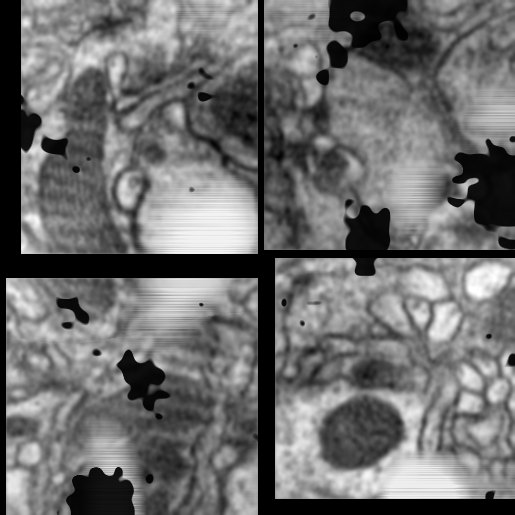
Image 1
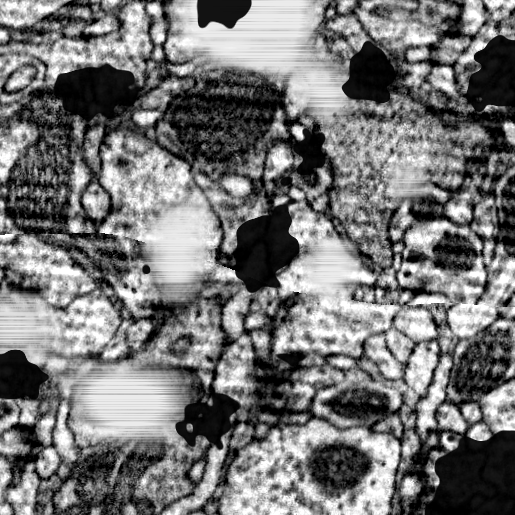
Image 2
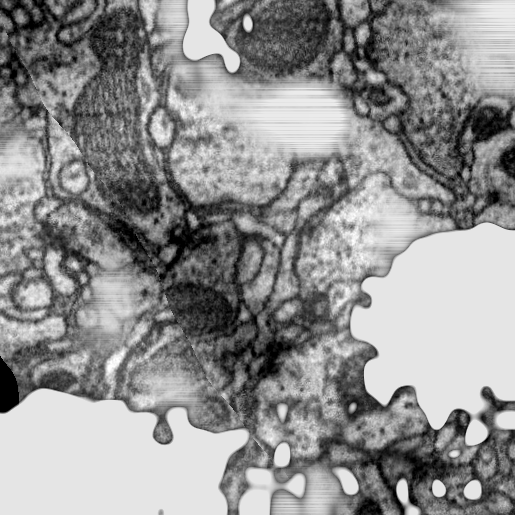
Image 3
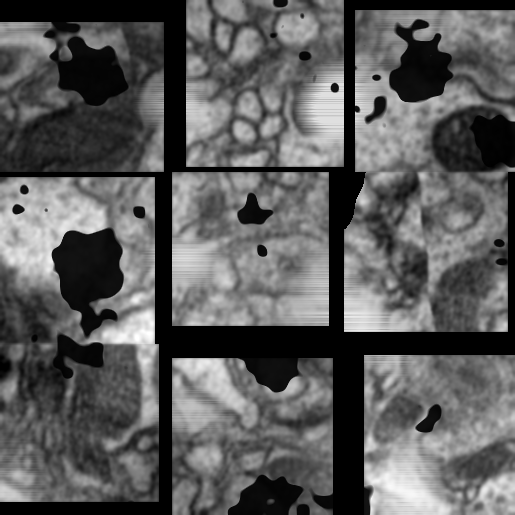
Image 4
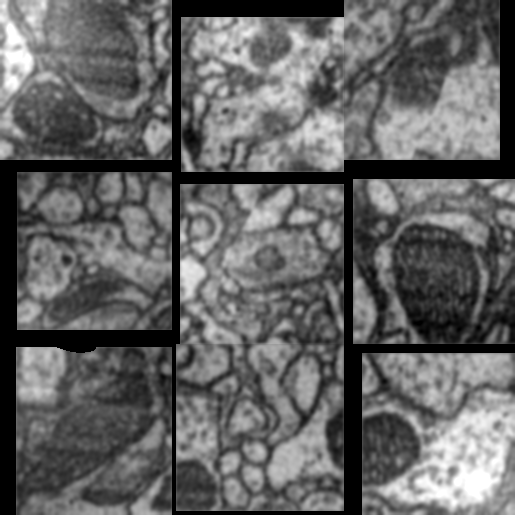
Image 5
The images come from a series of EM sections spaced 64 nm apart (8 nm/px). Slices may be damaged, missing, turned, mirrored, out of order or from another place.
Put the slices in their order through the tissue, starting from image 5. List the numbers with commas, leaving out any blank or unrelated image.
5, 4, 1, 3, 2

